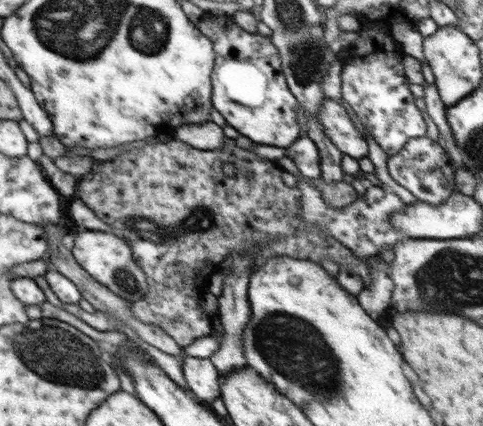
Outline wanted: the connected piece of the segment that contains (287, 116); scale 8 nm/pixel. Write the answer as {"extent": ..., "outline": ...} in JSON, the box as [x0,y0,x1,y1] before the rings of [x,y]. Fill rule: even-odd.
{"extent":[197,18,301,148],"outline":[[[231,18],[227,19],[227,25],[221,25],[221,20],[218,22],[201,20],[197,26],[201,33],[211,40],[216,55],[214,68],[210,75],[212,107],[226,119],[228,125],[231,125],[240,135],[248,137],[254,143],[274,145],[280,148],[287,148],[295,143],[301,137],[300,127],[297,123],[300,103],[289,89],[282,71],[278,49],[271,38],[257,33],[247,33],[235,25]]]}

